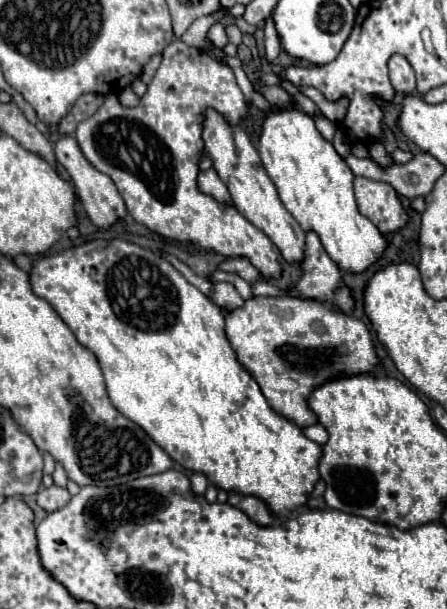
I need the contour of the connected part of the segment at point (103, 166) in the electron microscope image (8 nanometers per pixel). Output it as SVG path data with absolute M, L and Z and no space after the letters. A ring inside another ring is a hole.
M174 39L162 51L162 63L152 83L147 86L146 93L140 98L139 104L128 109L118 103L116 95L108 95L102 107L92 117L88 117L78 125L76 139L84 157L92 163L92 167L96 167L100 173L106 173L116 183L128 207L128 213L136 223L148 227L152 233L160 235L162 239L170 239L186 245L190 251L212 251L222 257L246 257L260 271L262 277L278 279L282 275L282 267L272 241L246 217L242 217L236 211L236 207L226 207L216 199L202 195L196 187L198 159L204 147L200 137L202 113L210 105L216 111L220 111L230 121L230 125L240 123L242 115L246 113L246 99L240 87L236 85L234 71L228 65L222 65L216 59L212 59L202 49L190 47L184 41Z

